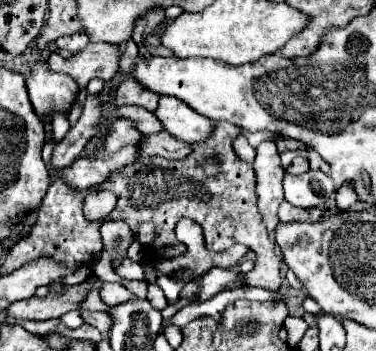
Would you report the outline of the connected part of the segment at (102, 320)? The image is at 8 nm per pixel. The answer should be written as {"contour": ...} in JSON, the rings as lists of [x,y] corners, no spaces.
{"contour":[[[79,309],[79,315],[83,319],[83,323],[89,323],[93,327],[97,327],[101,331],[101,335],[109,335],[109,327],[113,325],[111,317],[103,311],[89,311],[89,309]]]}

